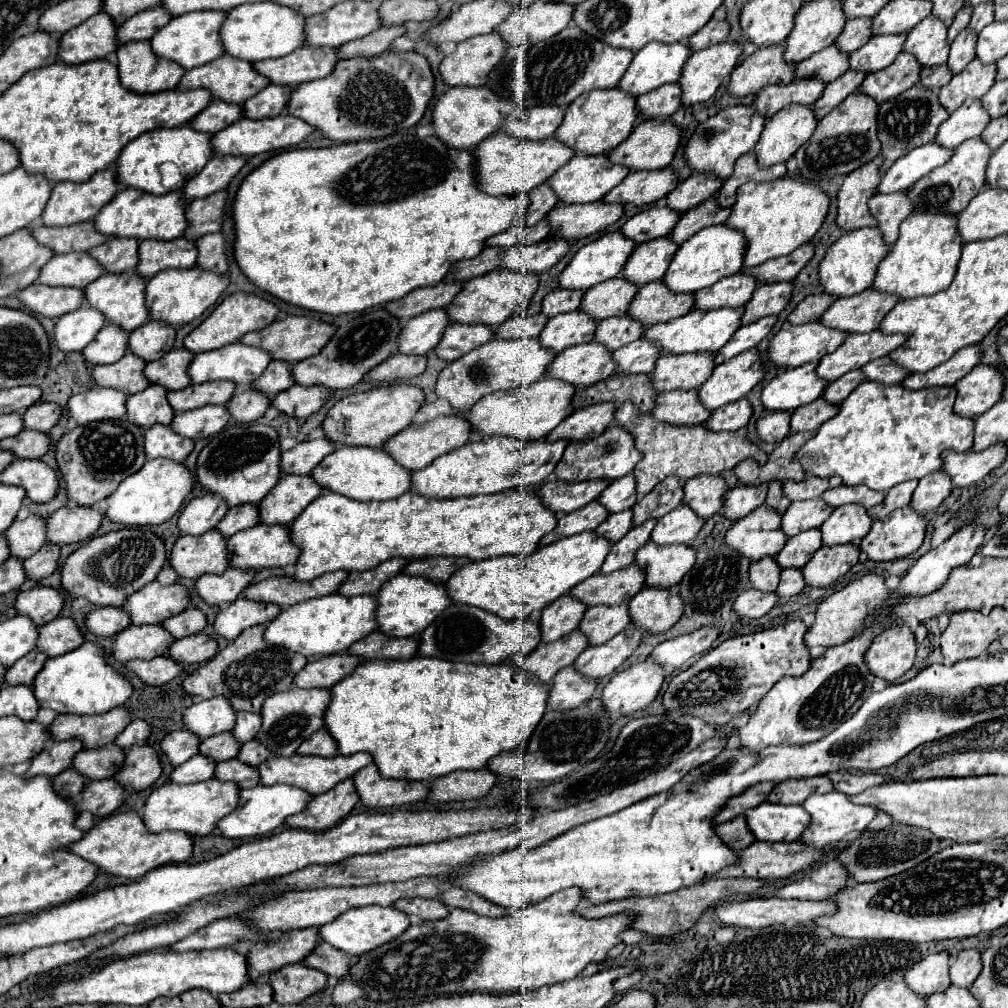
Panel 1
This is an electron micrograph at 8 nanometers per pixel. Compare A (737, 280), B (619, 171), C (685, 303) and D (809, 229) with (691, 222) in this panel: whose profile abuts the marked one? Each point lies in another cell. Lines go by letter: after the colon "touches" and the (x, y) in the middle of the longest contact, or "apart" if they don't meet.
A: apart
B: apart
C: apart
D: touches (728, 216)

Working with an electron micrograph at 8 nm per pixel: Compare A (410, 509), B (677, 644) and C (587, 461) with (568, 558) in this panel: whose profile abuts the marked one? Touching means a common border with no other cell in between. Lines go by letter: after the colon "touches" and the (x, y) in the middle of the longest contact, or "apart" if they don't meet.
A: touches (505, 554)
B: apart
C: apart

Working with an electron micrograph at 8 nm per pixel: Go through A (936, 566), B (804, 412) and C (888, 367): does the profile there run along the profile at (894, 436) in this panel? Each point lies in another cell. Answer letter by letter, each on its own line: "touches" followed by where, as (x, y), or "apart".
A: apart
B: touches (827, 419)
C: touches (882, 382)

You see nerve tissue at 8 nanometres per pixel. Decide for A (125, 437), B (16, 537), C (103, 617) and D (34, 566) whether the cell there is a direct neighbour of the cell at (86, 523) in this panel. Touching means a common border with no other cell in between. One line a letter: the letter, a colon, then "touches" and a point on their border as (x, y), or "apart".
A: touches (83, 505)
B: touches (46, 530)
C: apart
D: touches (55, 543)

